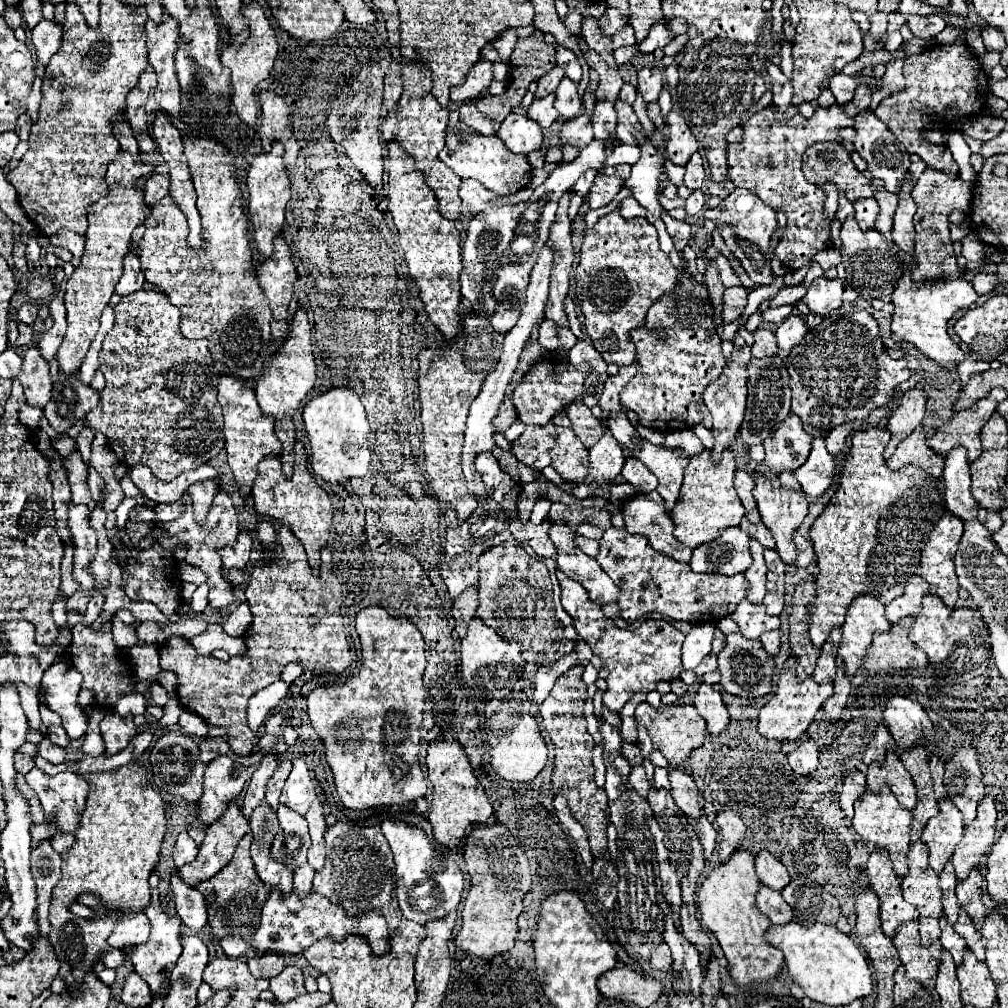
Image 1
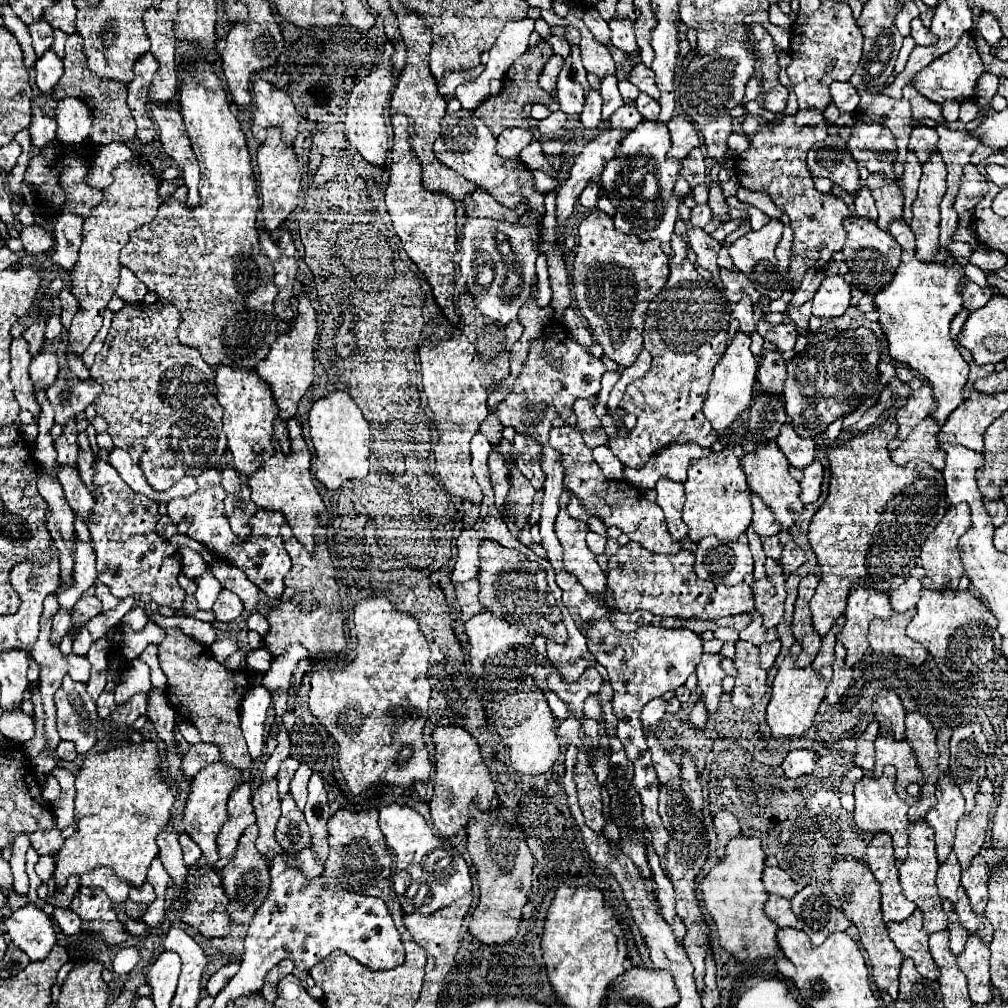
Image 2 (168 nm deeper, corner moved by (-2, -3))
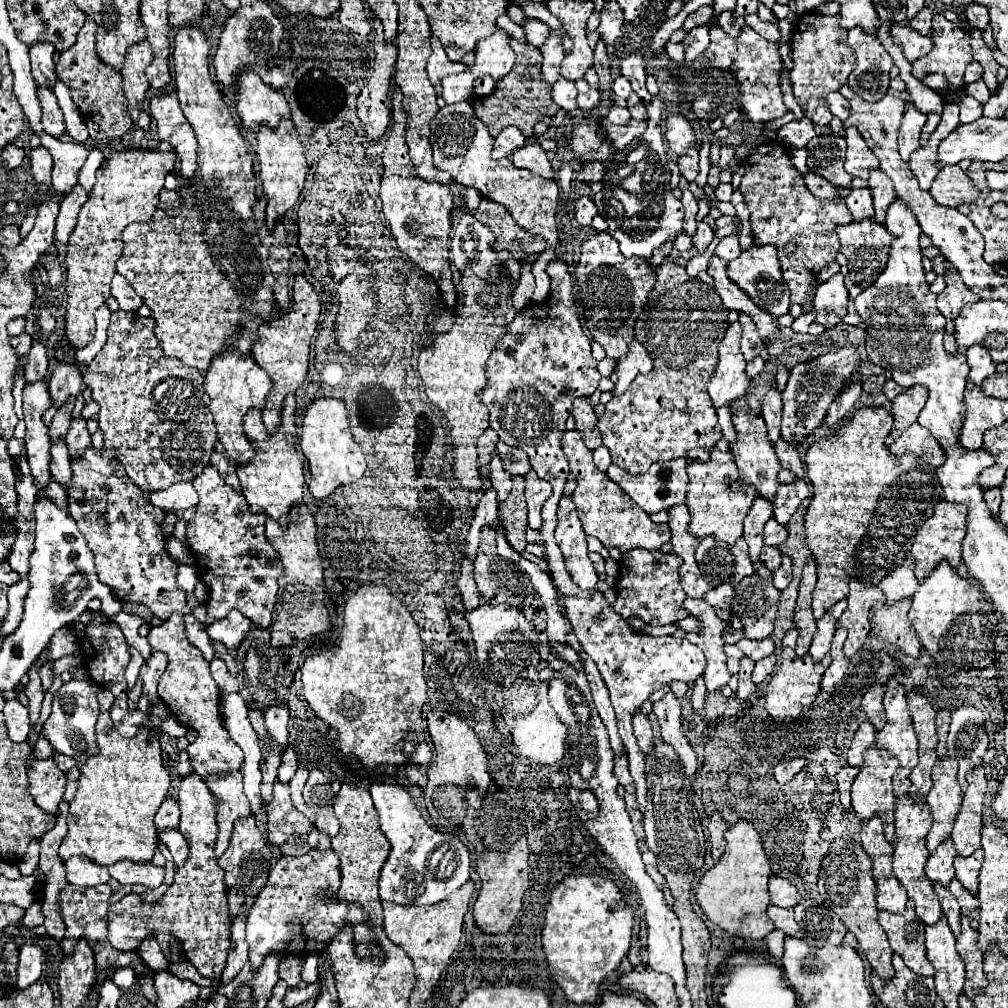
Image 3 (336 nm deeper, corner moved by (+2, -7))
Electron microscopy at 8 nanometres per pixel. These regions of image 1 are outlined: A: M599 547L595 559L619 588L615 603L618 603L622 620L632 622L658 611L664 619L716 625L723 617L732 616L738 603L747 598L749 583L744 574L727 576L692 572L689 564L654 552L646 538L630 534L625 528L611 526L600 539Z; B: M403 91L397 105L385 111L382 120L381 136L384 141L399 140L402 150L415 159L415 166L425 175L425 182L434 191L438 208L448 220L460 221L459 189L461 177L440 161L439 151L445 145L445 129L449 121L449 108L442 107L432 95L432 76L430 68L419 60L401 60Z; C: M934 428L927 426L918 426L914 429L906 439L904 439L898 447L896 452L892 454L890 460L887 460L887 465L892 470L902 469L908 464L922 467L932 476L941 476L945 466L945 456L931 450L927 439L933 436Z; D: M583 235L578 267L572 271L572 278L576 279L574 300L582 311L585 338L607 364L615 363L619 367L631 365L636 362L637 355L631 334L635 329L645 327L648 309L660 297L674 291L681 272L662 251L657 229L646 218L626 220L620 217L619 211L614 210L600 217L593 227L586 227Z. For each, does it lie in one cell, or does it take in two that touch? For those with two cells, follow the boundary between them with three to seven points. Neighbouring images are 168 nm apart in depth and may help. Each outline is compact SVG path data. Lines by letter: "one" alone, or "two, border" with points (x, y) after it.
A: one
B: one
C: one
D: one

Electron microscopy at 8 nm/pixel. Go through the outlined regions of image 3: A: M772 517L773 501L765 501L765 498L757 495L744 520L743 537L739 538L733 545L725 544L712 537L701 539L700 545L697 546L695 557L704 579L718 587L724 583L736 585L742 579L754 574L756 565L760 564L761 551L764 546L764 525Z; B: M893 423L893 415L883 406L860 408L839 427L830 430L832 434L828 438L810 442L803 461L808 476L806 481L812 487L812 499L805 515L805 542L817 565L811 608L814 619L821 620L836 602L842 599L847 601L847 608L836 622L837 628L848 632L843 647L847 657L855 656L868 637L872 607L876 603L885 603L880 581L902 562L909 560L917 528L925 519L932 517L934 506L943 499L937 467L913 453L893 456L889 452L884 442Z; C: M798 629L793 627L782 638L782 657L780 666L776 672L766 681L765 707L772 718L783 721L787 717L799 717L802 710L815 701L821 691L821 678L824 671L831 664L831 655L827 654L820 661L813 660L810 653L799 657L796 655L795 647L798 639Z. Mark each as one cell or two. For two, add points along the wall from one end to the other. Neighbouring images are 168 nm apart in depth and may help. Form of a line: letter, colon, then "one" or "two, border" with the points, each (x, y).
A: two, border (743, 537), (748, 547), (749, 558), (756, 564)
B: two, border (878, 585), (866, 585), (858, 579), (853, 579), (848, 584), (846, 599)
C: one

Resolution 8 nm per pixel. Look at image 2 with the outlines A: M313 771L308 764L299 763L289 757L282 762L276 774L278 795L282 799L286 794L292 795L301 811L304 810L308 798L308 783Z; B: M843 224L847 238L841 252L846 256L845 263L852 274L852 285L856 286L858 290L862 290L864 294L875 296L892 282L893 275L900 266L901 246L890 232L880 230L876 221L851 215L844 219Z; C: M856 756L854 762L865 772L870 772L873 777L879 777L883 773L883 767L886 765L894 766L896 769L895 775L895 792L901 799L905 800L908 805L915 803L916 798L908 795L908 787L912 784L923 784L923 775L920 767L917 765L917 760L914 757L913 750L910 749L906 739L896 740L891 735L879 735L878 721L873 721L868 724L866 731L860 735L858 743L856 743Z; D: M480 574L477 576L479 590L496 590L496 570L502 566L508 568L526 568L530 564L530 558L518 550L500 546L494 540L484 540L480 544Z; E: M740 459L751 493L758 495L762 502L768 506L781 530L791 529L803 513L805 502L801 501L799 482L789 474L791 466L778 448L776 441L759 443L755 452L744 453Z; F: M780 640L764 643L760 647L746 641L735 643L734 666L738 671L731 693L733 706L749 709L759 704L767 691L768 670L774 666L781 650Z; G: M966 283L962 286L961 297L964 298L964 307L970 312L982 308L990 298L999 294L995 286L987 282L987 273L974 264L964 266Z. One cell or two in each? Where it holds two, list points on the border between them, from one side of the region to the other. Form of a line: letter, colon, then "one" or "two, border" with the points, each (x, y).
A: two, border (300, 763), (289, 781), (289, 793)
B: one
C: two, border (878, 734), (874, 740), (874, 766), (870, 772)
D: one
E: one
F: two, border (759, 647), (759, 663), (767, 670)
G: two, border (966, 280), (973, 281), (981, 287), (990, 288), (995, 293)

